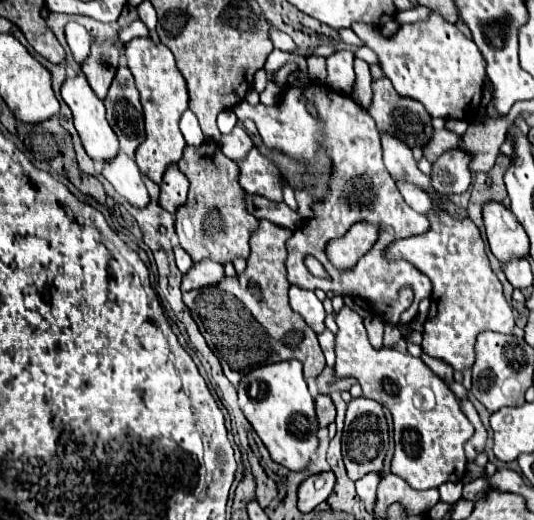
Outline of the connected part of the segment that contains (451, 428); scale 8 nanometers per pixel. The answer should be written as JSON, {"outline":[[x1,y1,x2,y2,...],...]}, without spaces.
{"outline":[[343,308,341,312,335,314,335,322,339,326,337,332,337,342,335,342,335,380,341,378,355,378,361,388,363,396,383,404,389,408,393,416,393,432,395,432,395,454,391,462,391,472,403,478,411,488,415,490,427,490,427,488,439,488,445,482,461,482,465,476,465,454,463,454,463,444,471,438,473,426,471,422,463,416,459,410,459,404,455,402,455,394,447,390,445,382,433,374,421,358,413,358,411,354,401,354,393,348,381,348,375,350,369,344,363,318,355,314,351,308]]}

